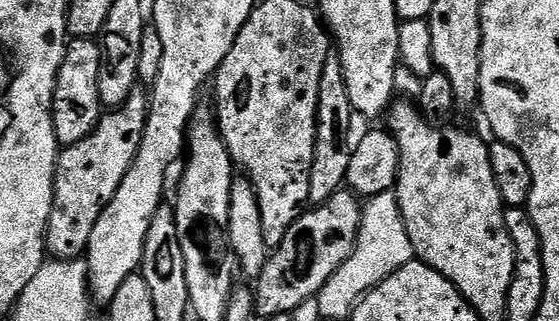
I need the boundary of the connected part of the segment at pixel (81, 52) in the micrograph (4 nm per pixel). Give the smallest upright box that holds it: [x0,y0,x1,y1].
[51,38,101,145]

